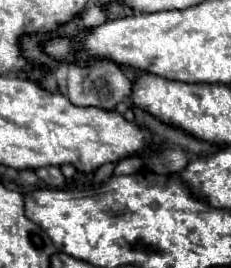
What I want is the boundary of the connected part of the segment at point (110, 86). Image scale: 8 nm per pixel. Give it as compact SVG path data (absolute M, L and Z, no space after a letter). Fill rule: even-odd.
M70 60L68 64L66 98L74 106L112 110L130 96L132 82L112 60L90 60L86 66Z

